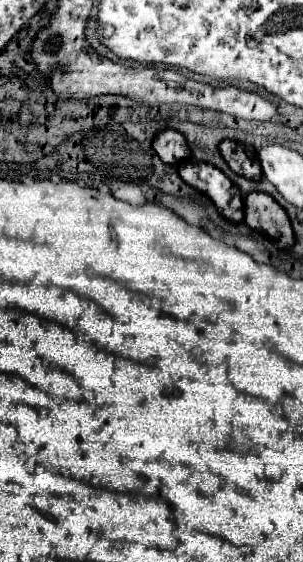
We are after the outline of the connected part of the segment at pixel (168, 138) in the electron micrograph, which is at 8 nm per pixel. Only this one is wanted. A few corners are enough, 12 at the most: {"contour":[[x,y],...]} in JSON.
{"contour":[[173,128],[155,134],[153,150],[177,166],[189,158],[185,136]]}

